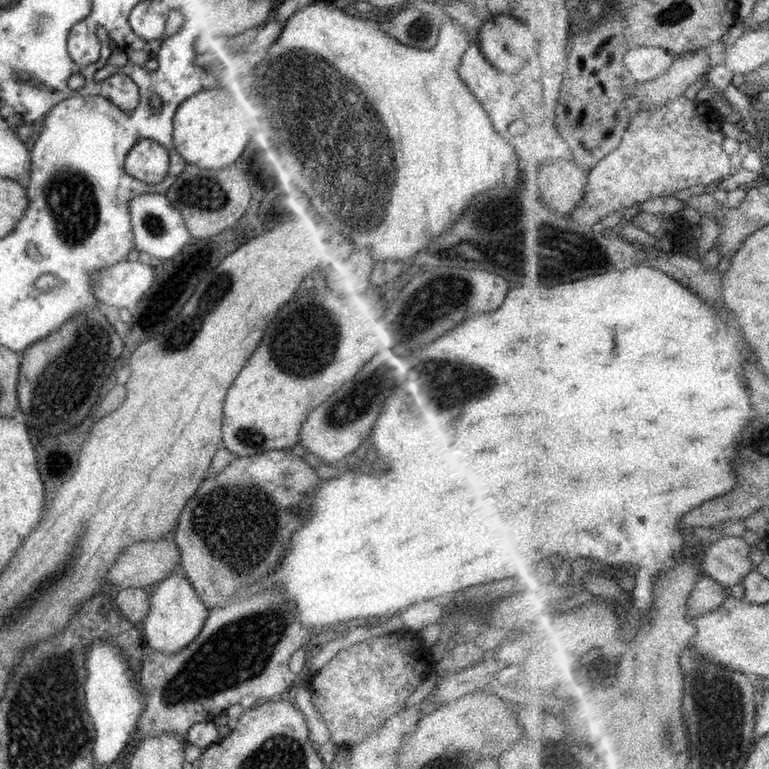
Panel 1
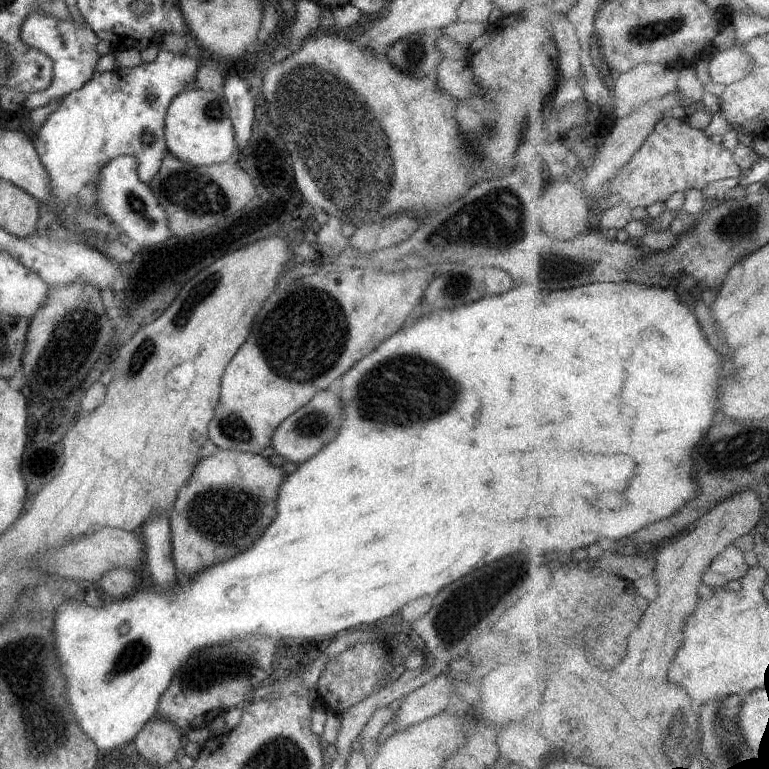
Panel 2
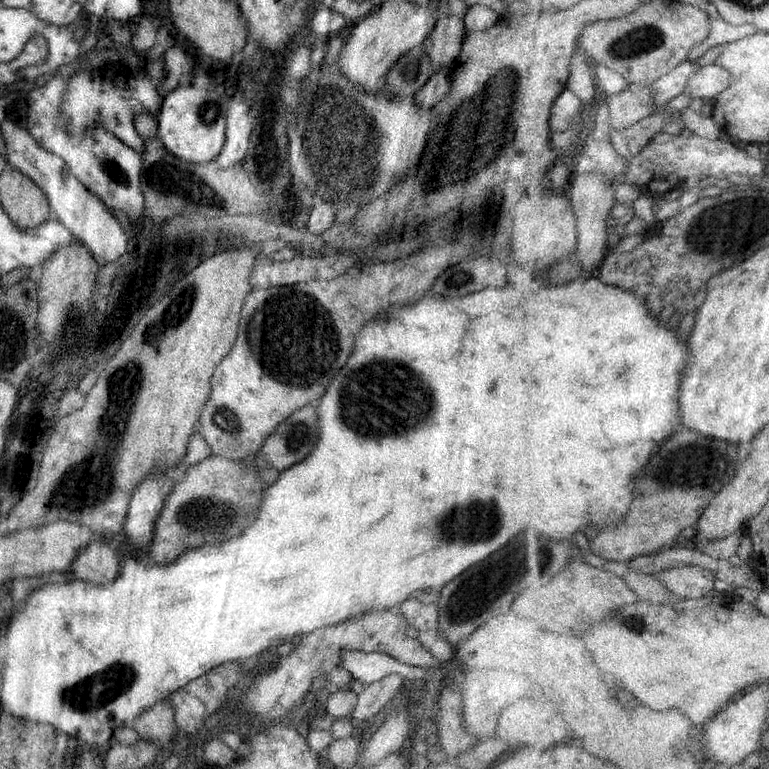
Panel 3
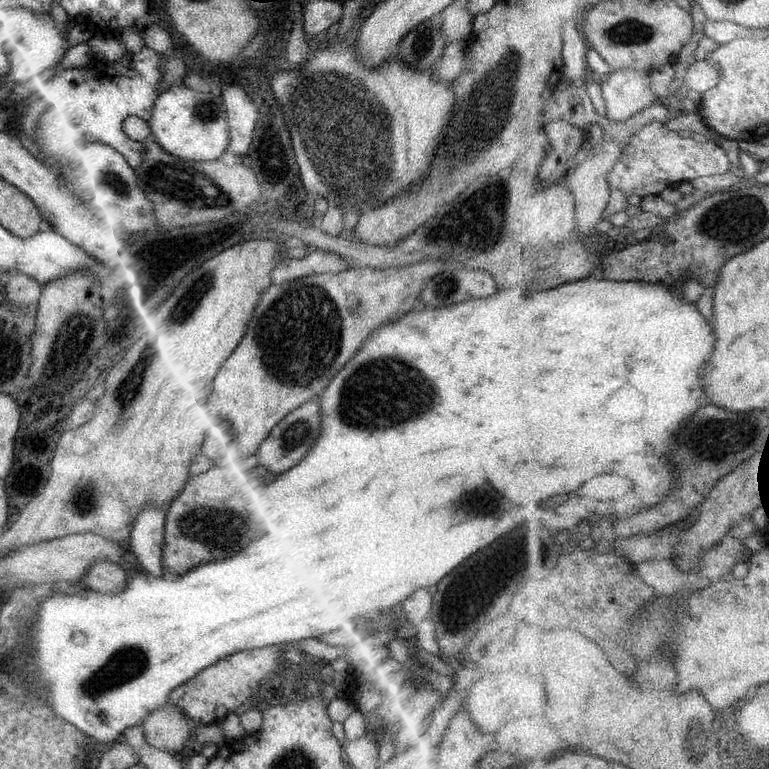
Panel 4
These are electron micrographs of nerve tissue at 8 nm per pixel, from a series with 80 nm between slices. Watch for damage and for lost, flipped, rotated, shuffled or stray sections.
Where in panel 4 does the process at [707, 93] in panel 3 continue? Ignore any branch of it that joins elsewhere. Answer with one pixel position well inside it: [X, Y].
[703, 76]

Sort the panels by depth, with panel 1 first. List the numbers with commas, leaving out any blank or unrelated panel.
1, 2, 4, 3

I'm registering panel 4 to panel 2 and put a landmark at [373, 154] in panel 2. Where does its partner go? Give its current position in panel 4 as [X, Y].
[377, 147]

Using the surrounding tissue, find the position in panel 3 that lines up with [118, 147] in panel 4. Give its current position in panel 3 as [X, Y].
[129, 145]

